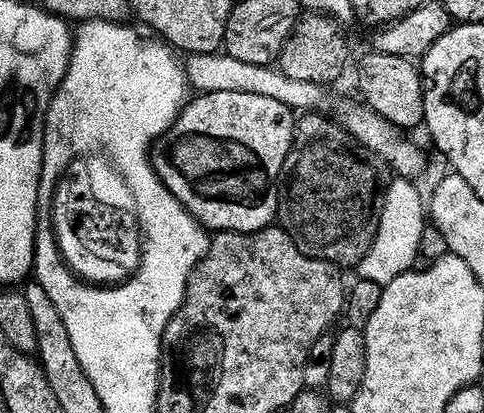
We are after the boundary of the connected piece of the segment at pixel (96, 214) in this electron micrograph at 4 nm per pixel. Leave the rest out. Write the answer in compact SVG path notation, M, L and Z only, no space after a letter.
M51 185L48 198L48 211L50 236L56 245L58 260L61 261L62 269L65 269L65 272L69 273L73 281L83 283L84 286L96 290L97 293L107 293L110 291L111 286L121 285L125 281L125 278L135 271L139 271L137 261L133 261L133 257L137 257L137 253L129 253L129 249L147 249L147 239L144 231L141 229L141 224L137 222L137 208L135 205L129 209L121 209L121 207L115 207L115 205L109 205L109 203L101 201L99 197L95 199L95 193L93 193L91 185Z

